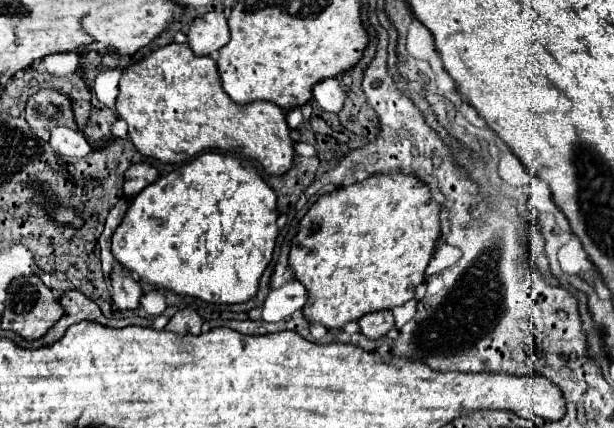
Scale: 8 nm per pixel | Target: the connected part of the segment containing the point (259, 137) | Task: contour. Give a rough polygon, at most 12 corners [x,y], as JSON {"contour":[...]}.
{"contour":[[167,44],[123,70],[117,112],[161,162],[235,150],[293,166],[285,114],[233,102],[217,62]]}

